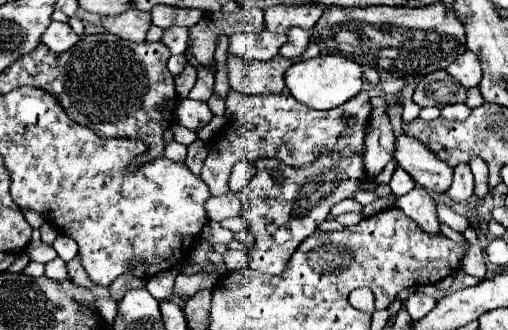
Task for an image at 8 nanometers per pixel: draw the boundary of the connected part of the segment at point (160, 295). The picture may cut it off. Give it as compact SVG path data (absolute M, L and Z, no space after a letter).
M166 271L160 273L158 277L152 277L146 283L146 289L158 299L158 301L166 301L172 297L172 287L174 287L174 277L178 275L178 271Z

